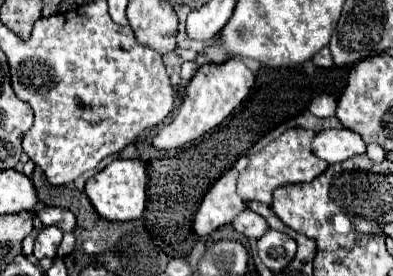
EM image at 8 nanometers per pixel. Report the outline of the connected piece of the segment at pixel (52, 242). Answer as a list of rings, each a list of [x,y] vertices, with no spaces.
[[[45,226],[37,240],[35,240],[35,250],[33,250],[33,256],[37,260],[41,258],[55,258],[57,256],[57,248],[61,244],[61,238],[63,238],[63,232],[55,226]]]

